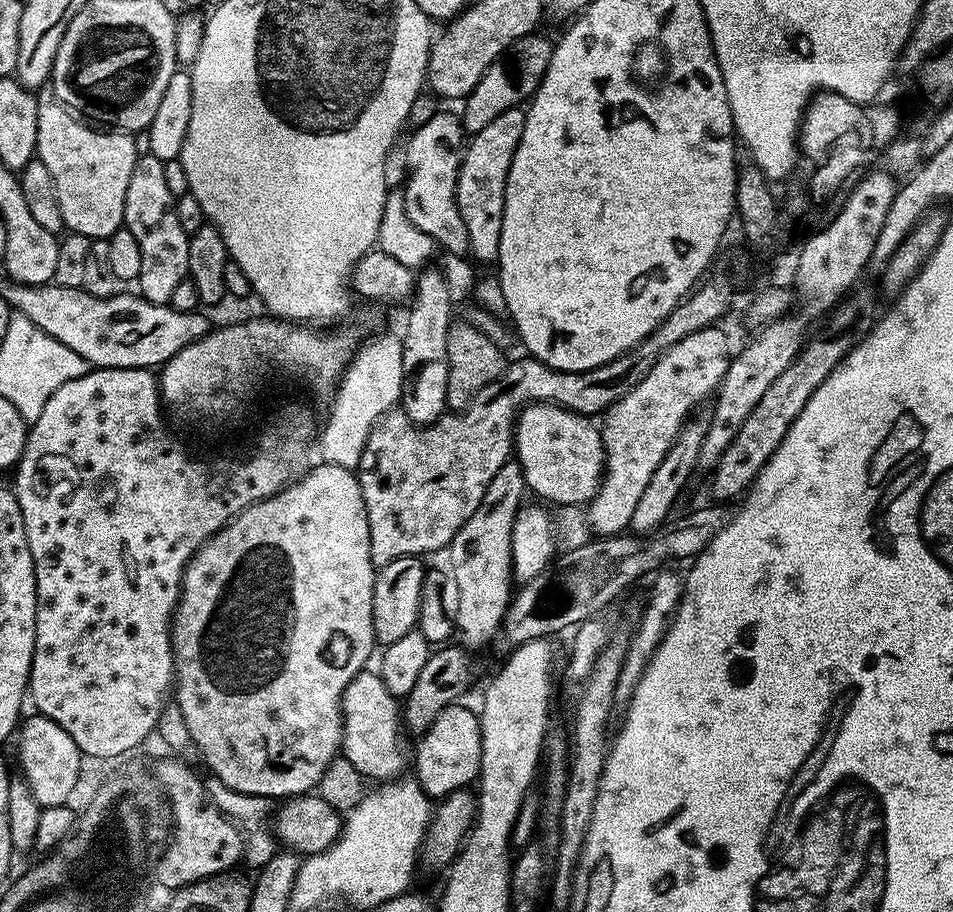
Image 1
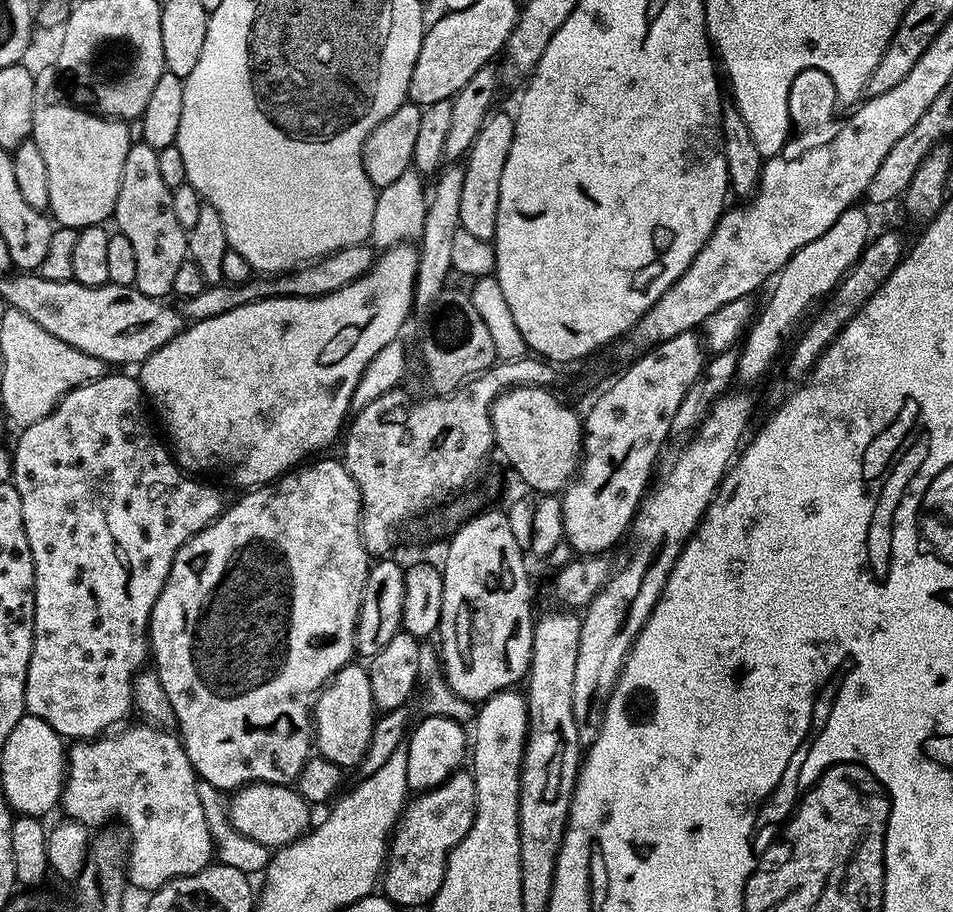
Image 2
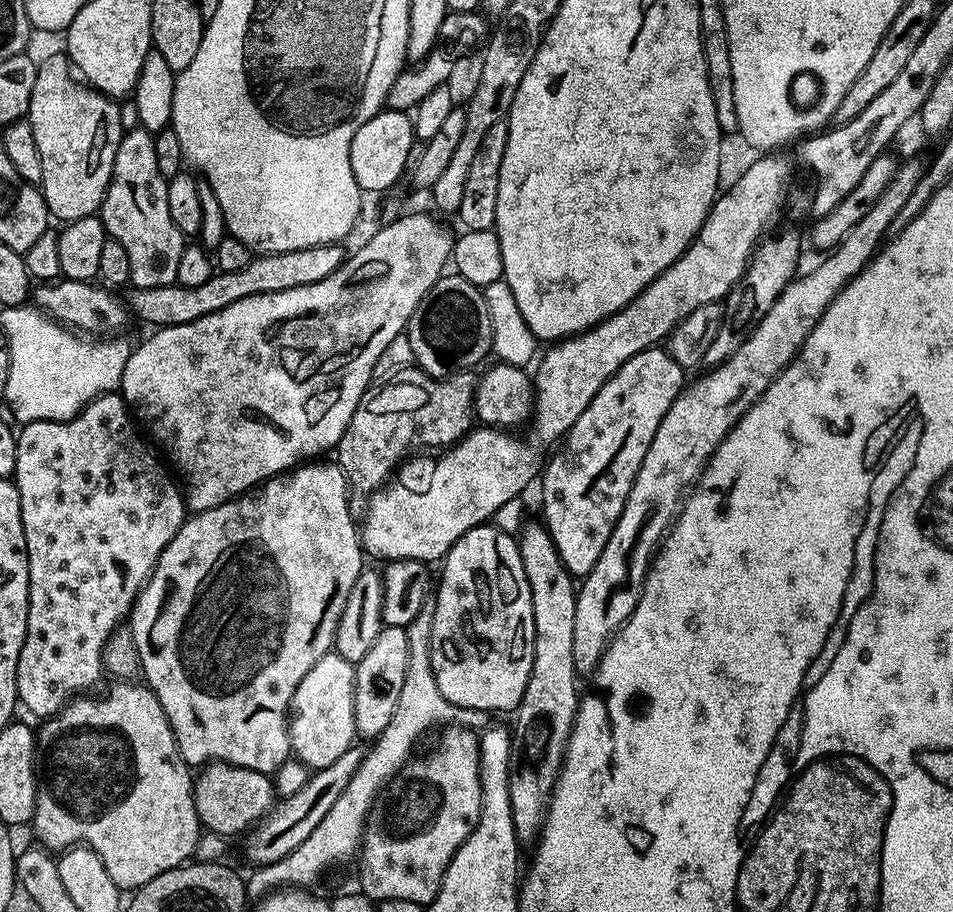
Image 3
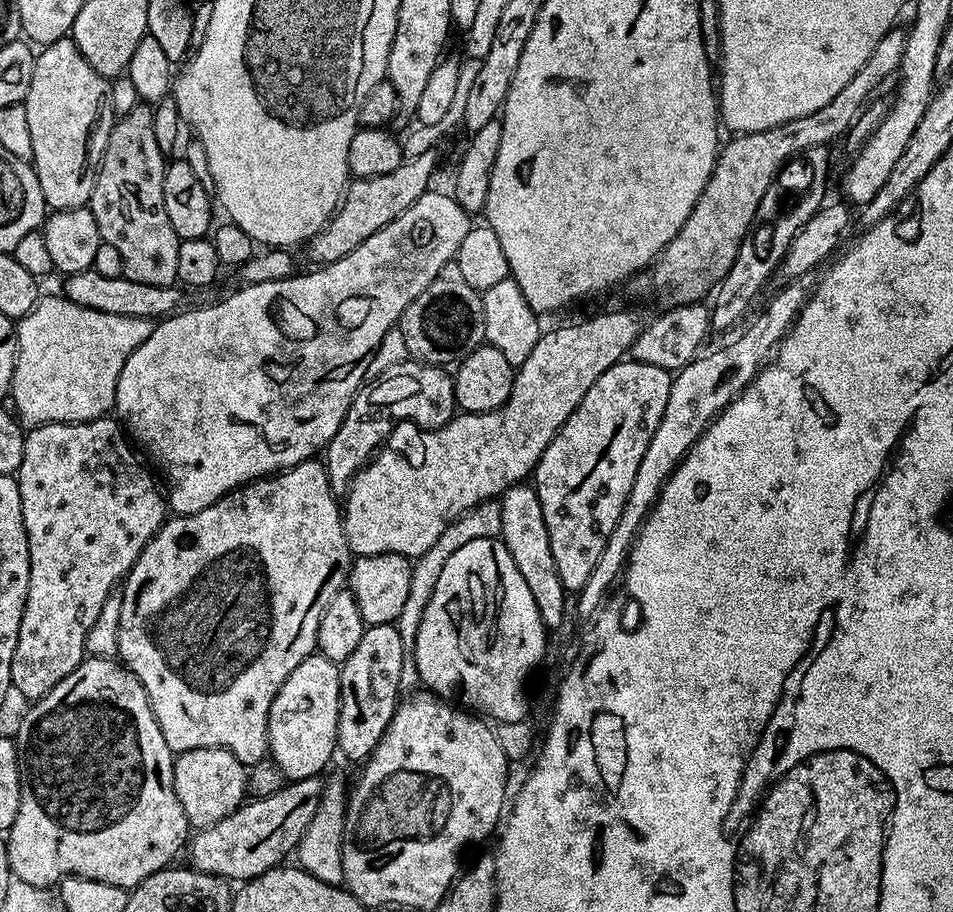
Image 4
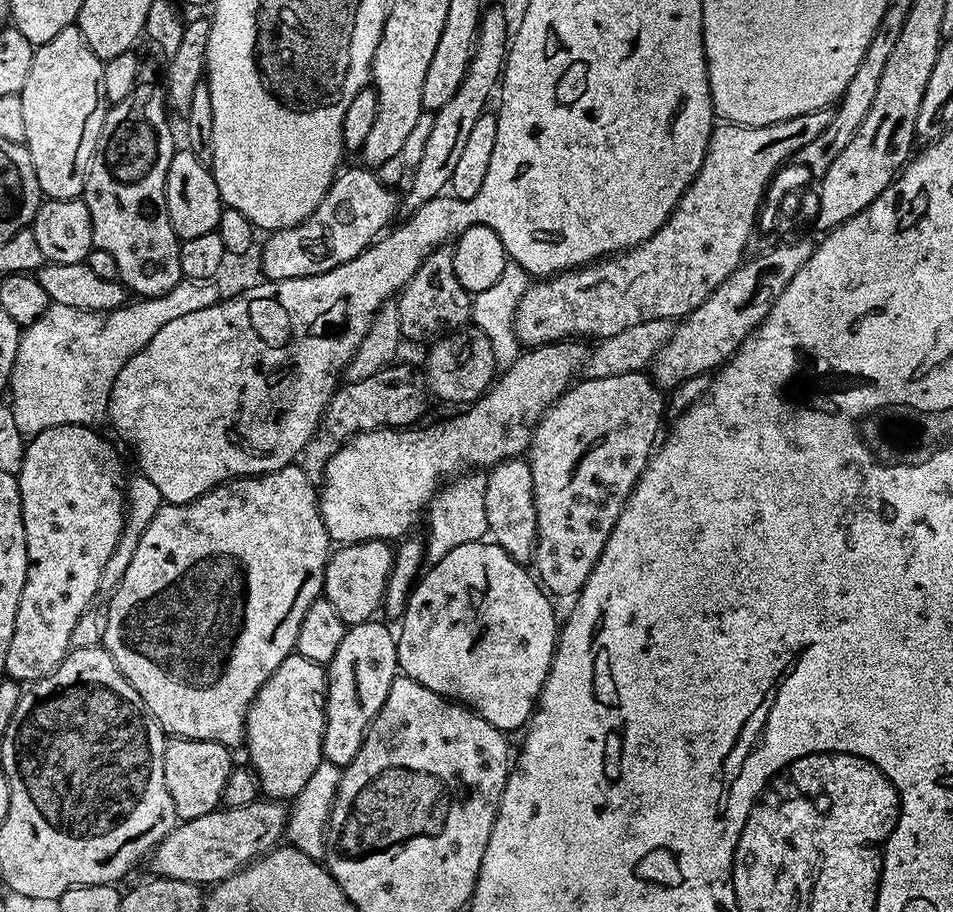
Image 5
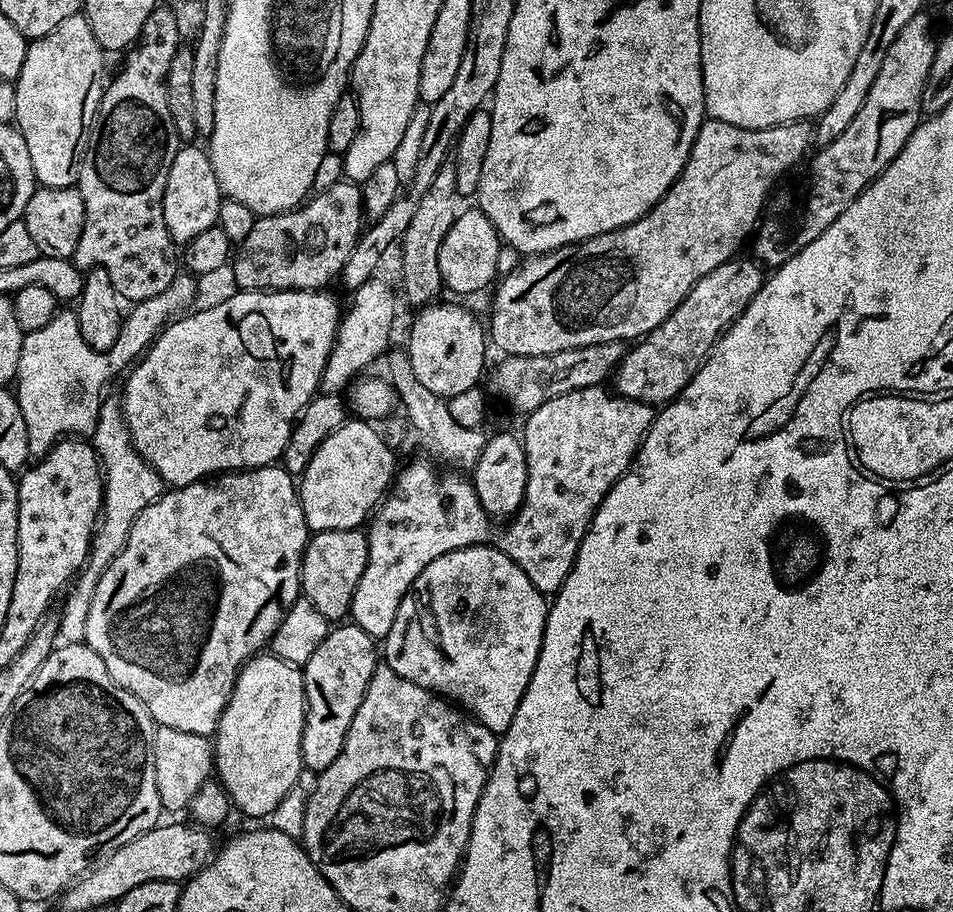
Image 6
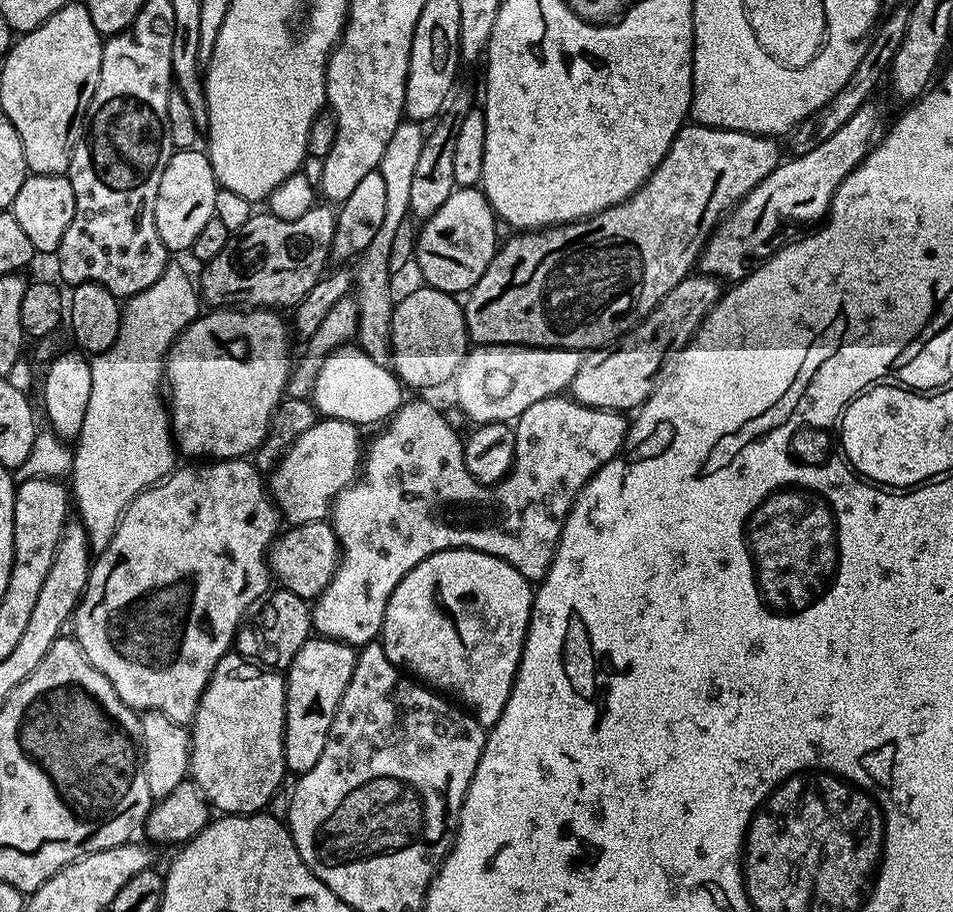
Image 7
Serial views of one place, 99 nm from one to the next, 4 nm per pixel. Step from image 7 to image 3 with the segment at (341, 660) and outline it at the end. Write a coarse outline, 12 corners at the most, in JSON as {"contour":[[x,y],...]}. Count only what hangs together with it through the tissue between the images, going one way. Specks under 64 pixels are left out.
{"contour":[[385,627],[354,665],[361,737],[387,732],[406,679],[406,628]]}

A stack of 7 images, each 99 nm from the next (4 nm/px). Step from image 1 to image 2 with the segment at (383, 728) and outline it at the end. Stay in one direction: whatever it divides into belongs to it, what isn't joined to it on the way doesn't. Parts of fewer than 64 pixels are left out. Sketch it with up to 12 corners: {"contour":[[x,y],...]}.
{"contour":[[365,665],[314,700],[315,751],[355,769],[374,727]]}

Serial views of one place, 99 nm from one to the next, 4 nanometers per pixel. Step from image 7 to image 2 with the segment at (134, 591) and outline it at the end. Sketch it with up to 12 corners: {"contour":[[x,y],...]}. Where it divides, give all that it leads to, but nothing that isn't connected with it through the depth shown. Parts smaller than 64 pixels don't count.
{"contour":[[339,459],[174,554],[147,643],[197,777],[291,785],[356,652]]}

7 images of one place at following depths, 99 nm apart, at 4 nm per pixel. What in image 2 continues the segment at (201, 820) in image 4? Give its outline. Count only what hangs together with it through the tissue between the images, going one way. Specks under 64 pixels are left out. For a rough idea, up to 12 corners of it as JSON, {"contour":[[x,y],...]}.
{"contour":[[287,784],[231,793],[232,830],[269,850],[310,828],[310,804]]}

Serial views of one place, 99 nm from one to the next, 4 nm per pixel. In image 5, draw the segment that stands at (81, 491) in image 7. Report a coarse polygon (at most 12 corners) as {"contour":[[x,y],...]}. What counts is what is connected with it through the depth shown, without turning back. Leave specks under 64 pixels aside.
{"contour":[[142,474],[126,484],[118,546],[102,566],[96,597],[74,625],[72,648],[95,648],[108,603],[164,503]]}

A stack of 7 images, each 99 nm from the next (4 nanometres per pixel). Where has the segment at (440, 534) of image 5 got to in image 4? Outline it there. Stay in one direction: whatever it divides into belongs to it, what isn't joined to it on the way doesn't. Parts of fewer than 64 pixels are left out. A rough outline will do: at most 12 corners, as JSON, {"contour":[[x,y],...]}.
{"contour":[[499,503],[455,517],[426,554],[415,557],[410,598],[395,626],[414,646],[422,610],[450,554],[478,538],[497,539]]}

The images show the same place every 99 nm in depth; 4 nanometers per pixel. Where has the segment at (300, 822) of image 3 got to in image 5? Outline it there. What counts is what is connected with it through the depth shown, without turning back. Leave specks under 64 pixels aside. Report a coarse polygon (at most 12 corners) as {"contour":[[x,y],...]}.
{"contour":[[279,800],[181,820],[149,857],[215,886],[281,843]]}

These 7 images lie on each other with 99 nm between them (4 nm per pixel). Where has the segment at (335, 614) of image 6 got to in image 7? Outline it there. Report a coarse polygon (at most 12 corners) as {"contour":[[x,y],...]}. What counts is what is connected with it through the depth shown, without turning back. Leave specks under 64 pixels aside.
{"contour":[[328,520],[281,531],[268,549],[283,591],[309,602],[340,564]]}

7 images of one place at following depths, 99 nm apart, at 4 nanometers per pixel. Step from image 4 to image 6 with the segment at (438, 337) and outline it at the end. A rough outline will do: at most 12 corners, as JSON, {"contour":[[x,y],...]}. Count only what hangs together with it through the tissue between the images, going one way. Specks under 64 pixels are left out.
{"contour":[[446,162],[399,241],[404,296],[442,291],[439,251],[461,199]]}

